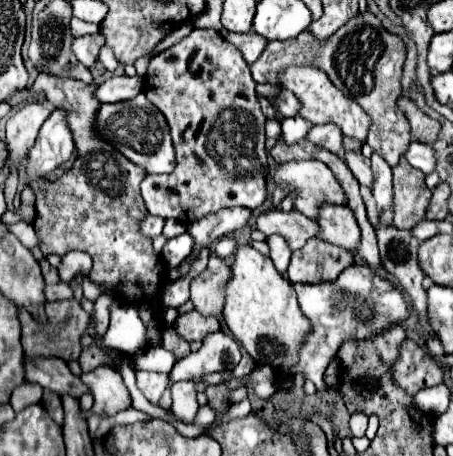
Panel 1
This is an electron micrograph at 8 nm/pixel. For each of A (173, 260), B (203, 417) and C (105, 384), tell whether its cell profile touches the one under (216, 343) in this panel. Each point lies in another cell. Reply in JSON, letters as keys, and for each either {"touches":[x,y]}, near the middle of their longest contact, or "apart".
{"A":"apart","B":"apart","C":"apart"}

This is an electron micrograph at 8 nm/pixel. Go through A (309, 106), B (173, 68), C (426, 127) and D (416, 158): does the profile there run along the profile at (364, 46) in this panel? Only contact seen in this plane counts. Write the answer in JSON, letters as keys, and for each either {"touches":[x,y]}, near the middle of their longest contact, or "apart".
{"A":{"touches":[336,86]},"B":{"touches":[251,75]},"C":{"touches":[406,118]},"D":{"touches":[406,149]}}

